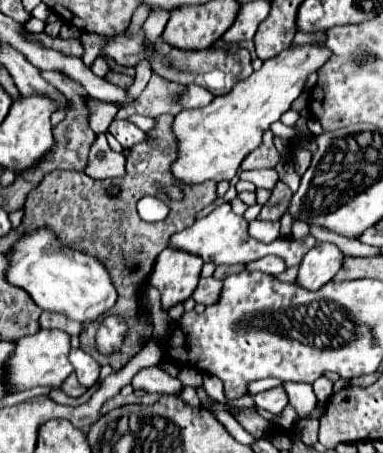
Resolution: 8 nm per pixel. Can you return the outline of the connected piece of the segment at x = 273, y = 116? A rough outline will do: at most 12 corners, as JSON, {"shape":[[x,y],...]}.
{"shape":[[300,45],[174,117],[180,185],[232,179],[332,53]]}

